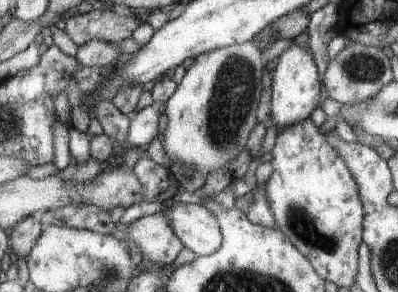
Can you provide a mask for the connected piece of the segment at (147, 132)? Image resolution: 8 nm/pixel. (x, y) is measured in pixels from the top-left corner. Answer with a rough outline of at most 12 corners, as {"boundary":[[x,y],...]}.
{"boundary":[[158,104],[131,116],[127,141],[132,147],[161,138]]}

